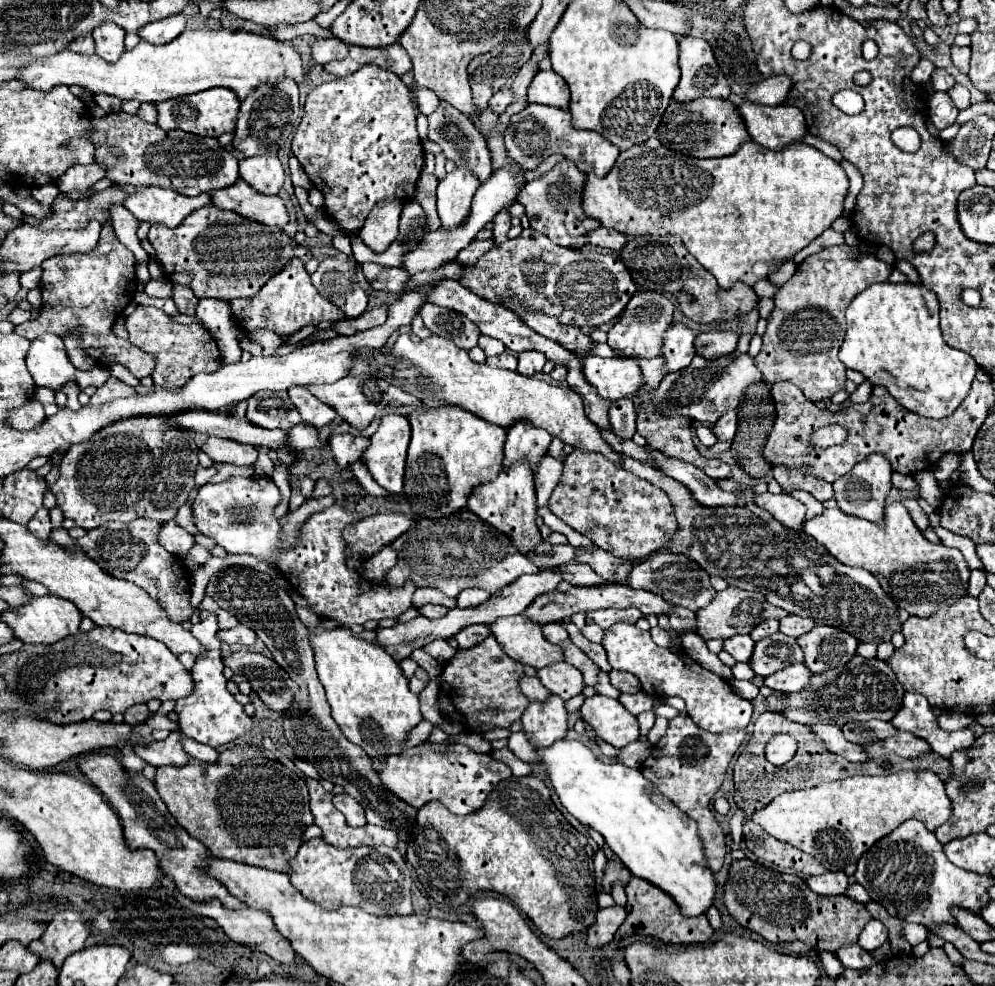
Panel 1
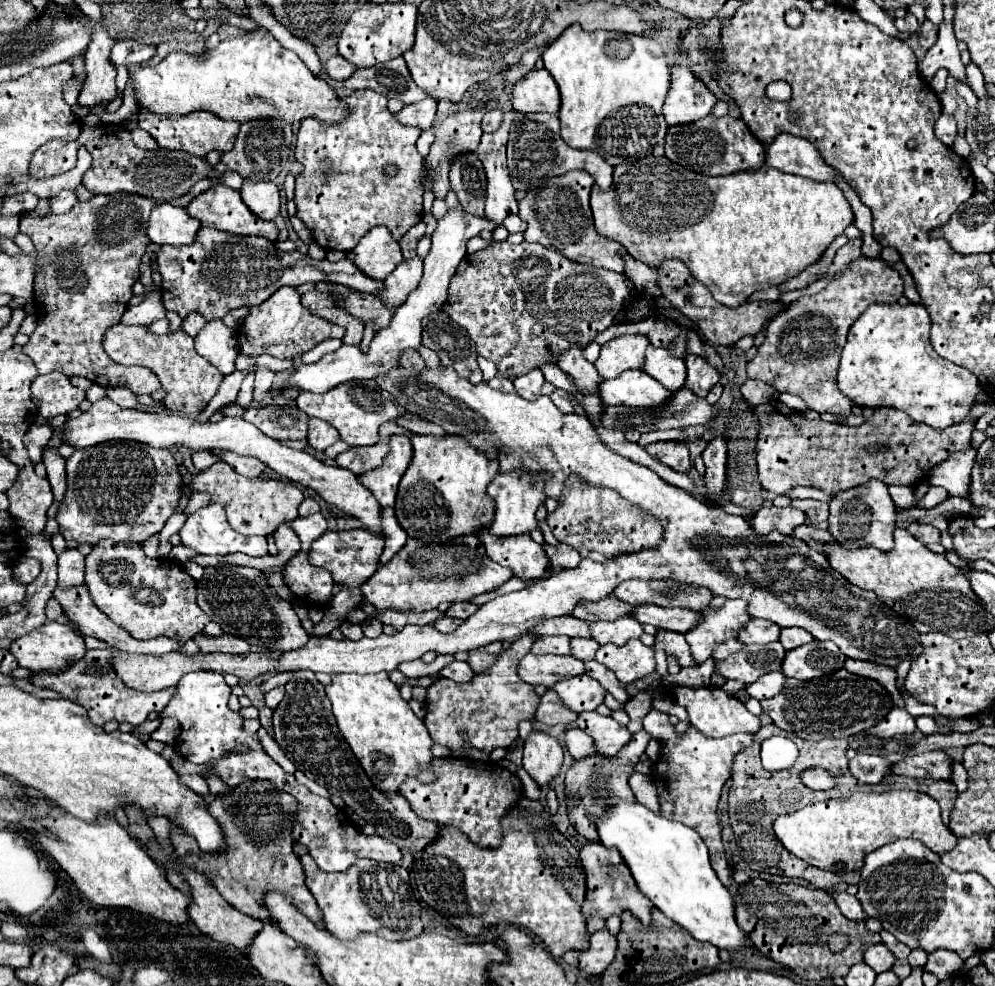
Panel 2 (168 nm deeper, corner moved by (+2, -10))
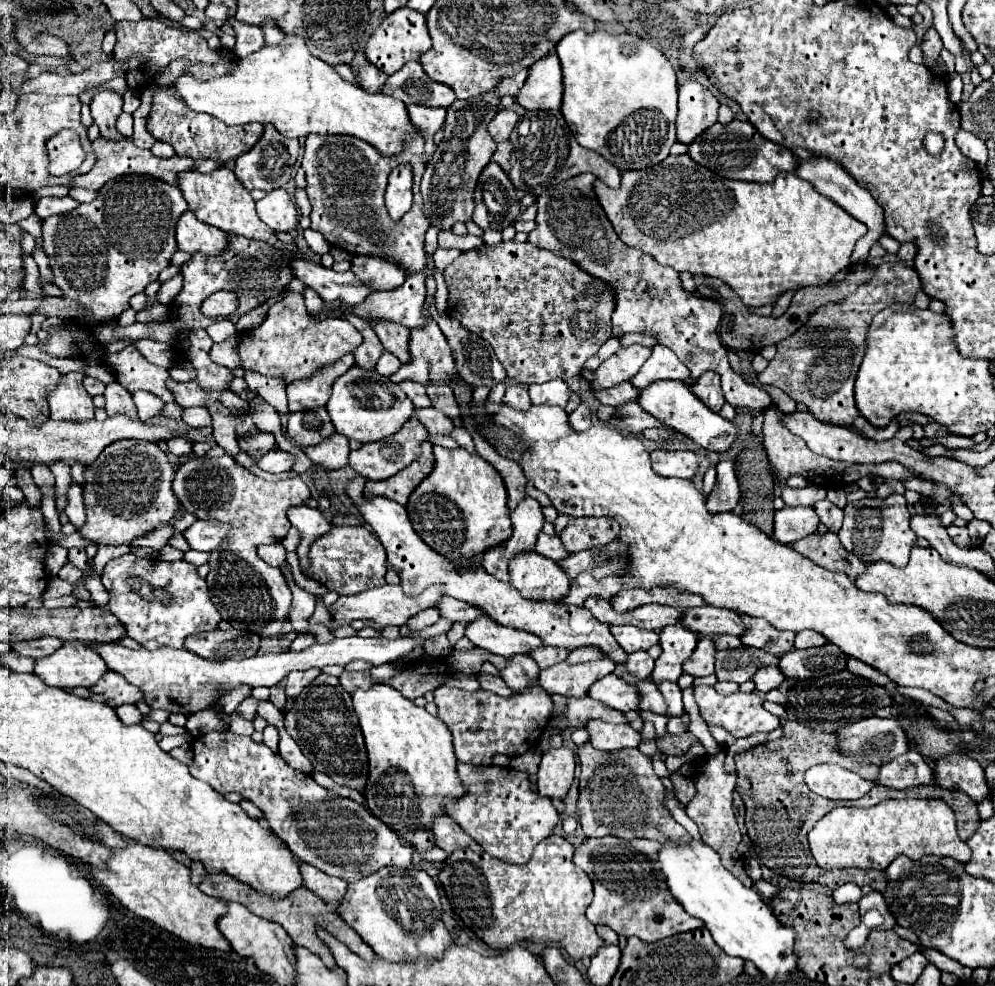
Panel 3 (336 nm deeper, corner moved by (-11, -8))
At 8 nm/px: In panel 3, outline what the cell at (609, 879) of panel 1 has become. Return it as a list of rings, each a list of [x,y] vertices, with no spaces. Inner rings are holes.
[[[615,836],[587,838],[575,848],[573,862],[591,878],[595,898],[587,908],[593,924],[605,924],[623,936],[637,936],[643,942],[659,942],[663,938],[703,928],[699,918],[689,916],[683,906],[671,898],[663,872],[659,870],[659,842],[655,840],[623,840]]]

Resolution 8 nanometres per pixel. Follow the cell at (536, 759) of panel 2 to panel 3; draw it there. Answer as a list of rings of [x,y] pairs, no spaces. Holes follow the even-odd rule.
[[[557,748],[543,754],[539,764],[539,794],[545,798],[563,800],[573,784],[575,756],[569,748]]]

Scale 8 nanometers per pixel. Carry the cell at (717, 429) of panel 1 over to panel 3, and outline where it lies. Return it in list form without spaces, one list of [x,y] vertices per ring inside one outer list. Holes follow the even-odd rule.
[[[719,462],[717,464],[717,482],[713,486],[713,492],[707,498],[707,510],[711,514],[719,512],[731,512],[739,504],[739,484],[735,478],[733,462]]]

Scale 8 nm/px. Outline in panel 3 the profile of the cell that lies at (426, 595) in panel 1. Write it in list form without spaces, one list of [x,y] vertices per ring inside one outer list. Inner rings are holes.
[[[427,608],[427,610],[421,610],[419,614],[415,614],[413,618],[409,618],[409,620],[407,620],[407,628],[409,628],[411,632],[419,632],[419,630],[435,624],[437,620],[439,620],[437,608]]]

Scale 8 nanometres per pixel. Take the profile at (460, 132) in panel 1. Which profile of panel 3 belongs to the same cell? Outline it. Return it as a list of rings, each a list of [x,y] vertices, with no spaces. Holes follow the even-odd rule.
[[[489,162],[475,190],[473,222],[481,230],[505,230],[521,212],[515,188],[499,164]]]

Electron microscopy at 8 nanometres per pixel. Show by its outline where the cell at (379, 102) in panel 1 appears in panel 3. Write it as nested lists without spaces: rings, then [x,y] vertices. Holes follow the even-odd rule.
[[[311,134],[305,142],[303,170],[307,172],[307,196],[311,200],[311,228],[321,232],[325,240],[351,252],[353,256],[375,256],[387,262],[395,262],[405,268],[405,274],[417,274],[425,270],[423,238],[429,228],[429,220],[423,218],[423,200],[419,192],[421,176],[425,172],[423,162],[423,138],[413,138],[403,154],[381,156],[371,144],[353,136],[317,136]],[[399,164],[409,164],[413,172],[413,206],[401,220],[391,220],[385,210],[385,184],[387,176]]]

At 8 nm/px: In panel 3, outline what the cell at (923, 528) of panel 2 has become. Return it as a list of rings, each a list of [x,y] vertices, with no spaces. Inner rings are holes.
[[[949,526],[949,528],[947,528],[947,534],[949,534],[949,538],[951,538],[957,546],[965,546],[965,548],[971,546],[971,540],[969,540],[969,534],[967,534],[967,528]]]

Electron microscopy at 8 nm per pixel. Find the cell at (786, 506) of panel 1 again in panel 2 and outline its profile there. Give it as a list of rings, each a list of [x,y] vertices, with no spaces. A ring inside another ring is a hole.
[[[762,508],[752,518],[752,528],[758,534],[768,534],[772,530],[778,530],[782,534],[792,534],[796,526],[804,524],[806,514],[796,508]]]

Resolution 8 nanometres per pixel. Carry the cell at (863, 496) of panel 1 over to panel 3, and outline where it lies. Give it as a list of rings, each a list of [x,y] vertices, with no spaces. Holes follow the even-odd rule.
[[[893,494],[885,500],[863,498],[845,506],[845,520],[839,530],[839,540],[845,550],[855,554],[865,564],[871,562],[891,562],[893,566],[903,568],[909,562],[909,552],[917,546],[917,536],[909,526],[909,510],[901,494]],[[879,518],[881,518],[881,538],[879,538]]]

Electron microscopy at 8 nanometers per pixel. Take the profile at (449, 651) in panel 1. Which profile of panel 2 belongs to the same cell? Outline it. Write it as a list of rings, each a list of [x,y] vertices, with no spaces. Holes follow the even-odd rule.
[[[450,662],[450,664],[446,664],[442,670],[440,670],[440,676],[444,676],[444,678],[450,678],[450,680],[456,680],[456,682],[468,682],[472,676],[474,676],[474,672],[472,672],[472,668],[466,664],[466,662]]]

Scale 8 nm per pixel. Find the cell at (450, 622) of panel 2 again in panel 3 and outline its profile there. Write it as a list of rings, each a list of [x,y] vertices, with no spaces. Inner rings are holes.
[[[483,616],[473,620],[465,628],[465,636],[479,648],[485,648],[489,652],[501,654],[505,658],[515,654],[529,654],[531,650],[543,646],[543,640],[531,632],[505,628],[497,624],[493,618]]]

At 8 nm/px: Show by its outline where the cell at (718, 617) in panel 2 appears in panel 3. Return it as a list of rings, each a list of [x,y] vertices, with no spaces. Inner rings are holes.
[[[703,638],[697,642],[697,648],[691,654],[691,660],[683,664],[683,672],[691,674],[693,678],[709,676],[713,674],[713,662],[715,662],[715,646],[709,638]]]

